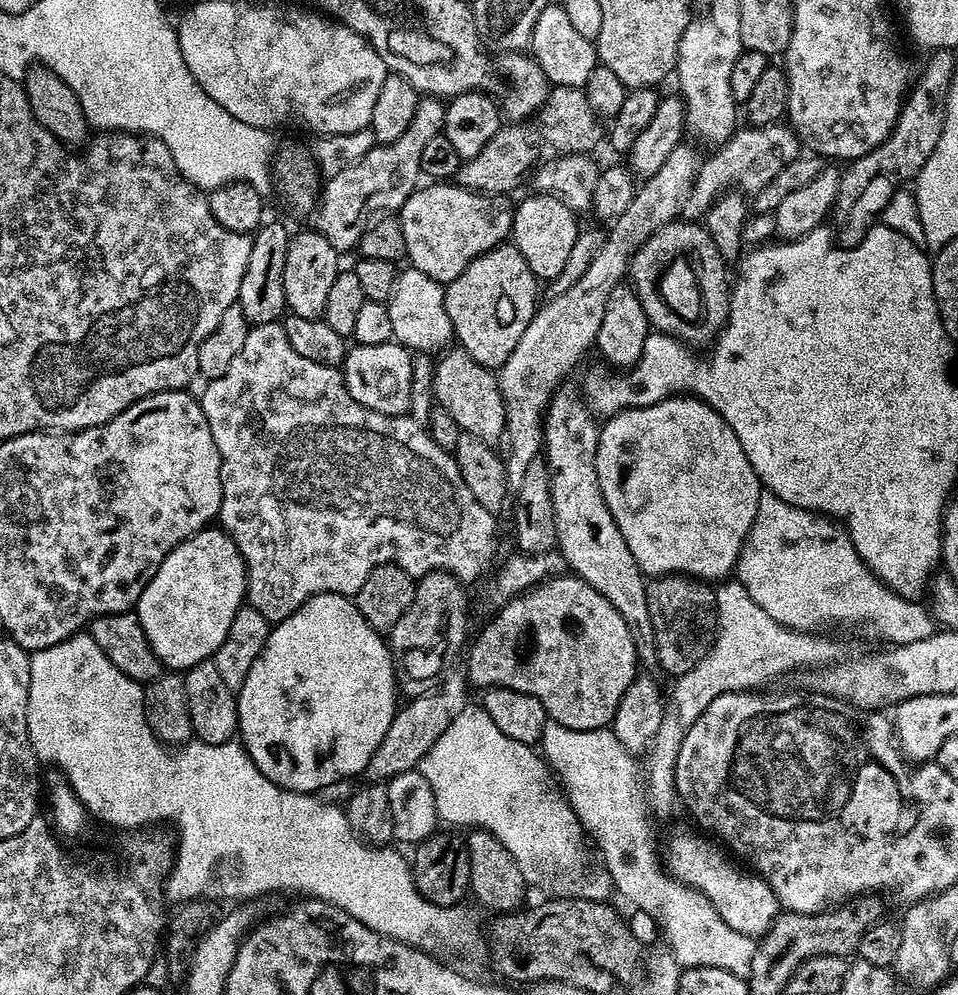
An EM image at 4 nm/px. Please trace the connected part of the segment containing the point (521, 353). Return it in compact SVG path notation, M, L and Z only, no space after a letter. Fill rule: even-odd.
M681 142L666 158L658 174L647 177L637 187L636 196L622 214L607 229L606 239L600 245L594 262L590 262L586 274L562 294L541 303L532 316L526 334L514 346L514 354L498 369L500 393L506 410L502 459L508 483L518 486L526 478L526 466L541 455L544 447L544 414L552 401L552 394L559 384L569 379L572 367L595 345L598 326L602 326L602 314L606 314L606 298L610 290L625 279L632 255L662 226L673 223L681 215L684 199L692 189L692 183L702 163L688 142Z

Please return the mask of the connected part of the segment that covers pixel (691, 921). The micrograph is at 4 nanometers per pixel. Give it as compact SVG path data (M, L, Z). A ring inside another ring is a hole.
M549 720L539 747L544 748L543 759L555 779L564 783L563 795L580 819L585 833L600 847L604 855L602 868L612 880L613 889L617 893L620 891L632 903L633 909L658 917L663 935L668 935L667 947L672 949L681 969L714 966L747 979L757 941L738 930L730 930L702 893L673 882L662 868L660 873L659 866L652 861L652 832L646 821L636 817L636 803L640 800L637 757L618 742L611 727L570 730Z

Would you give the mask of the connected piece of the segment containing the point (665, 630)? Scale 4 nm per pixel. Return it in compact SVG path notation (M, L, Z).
M683 574L658 576L647 581L648 593L646 606L650 606L650 622L654 622L654 642L658 650L657 665L665 668L672 678L686 674L686 670L694 670L698 662L712 648L716 638L716 594L705 581L697 580Z

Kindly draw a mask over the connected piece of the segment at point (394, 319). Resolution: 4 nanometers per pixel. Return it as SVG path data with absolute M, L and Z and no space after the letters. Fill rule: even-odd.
M411 266L405 269L405 272L403 269L397 275L396 285L386 301L390 310L390 326L395 343L403 344L405 348L416 354L420 352L439 353L447 349L454 340L450 314L446 314L445 285L422 274L422 270Z

